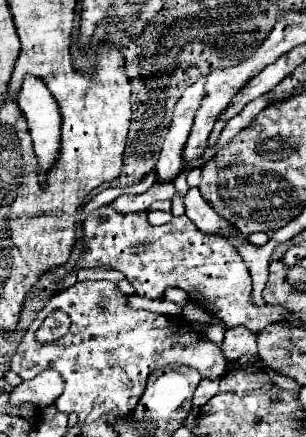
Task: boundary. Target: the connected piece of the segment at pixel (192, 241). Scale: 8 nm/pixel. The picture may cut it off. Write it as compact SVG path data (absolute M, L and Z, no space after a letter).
M107 207L97 209L83 223L83 249L71 273L67 273L63 281L57 281L59 289L75 285L75 275L83 267L111 267L125 275L139 297L147 299L163 299L167 287L179 287L195 305L223 321L227 329L245 325L253 333L259 333L269 323L287 321L283 309L275 309L275 305L267 303L255 305L251 301L251 275L237 249L223 241L223 237L199 233L185 215L173 217L165 225L151 225L145 211L123 215Z

